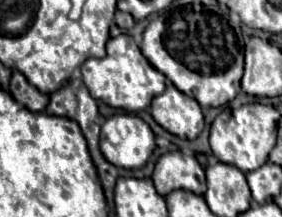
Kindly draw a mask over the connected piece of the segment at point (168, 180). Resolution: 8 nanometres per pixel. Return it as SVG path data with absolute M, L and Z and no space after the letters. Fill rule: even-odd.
M171 151L159 157L155 171L153 171L153 183L159 195L167 195L173 189L187 189L197 195L203 195L205 191L205 171L195 161L195 157L183 151Z

